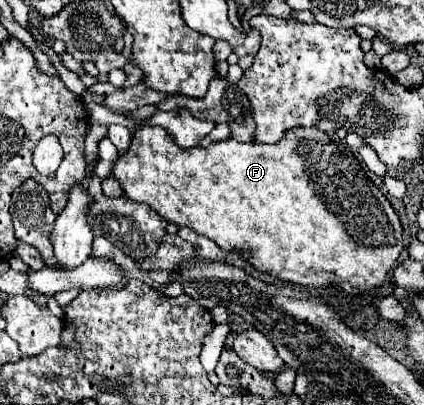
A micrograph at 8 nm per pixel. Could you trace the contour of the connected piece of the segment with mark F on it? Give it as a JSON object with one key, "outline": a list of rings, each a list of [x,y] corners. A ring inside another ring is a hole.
{"outline":[[[138,125],[136,131],[132,133],[130,139],[130,147],[118,155],[118,159],[112,163],[112,173],[110,173],[122,187],[124,197],[134,199],[134,203],[146,203],[150,205],[150,209],[154,209],[158,215],[162,215],[166,221],[172,221],[176,225],[186,225],[192,227],[194,231],[198,231],[200,235],[206,235],[208,239],[212,239],[222,251],[234,251],[240,249],[244,257],[248,257],[248,261],[264,271],[264,273],[272,273],[276,277],[280,277],[282,281],[292,281],[298,283],[302,287],[326,287],[326,285],[336,285],[346,293],[364,293],[368,289],[374,289],[378,285],[384,283],[388,269],[394,265],[394,261],[398,259],[398,255],[404,249],[402,243],[402,225],[400,219],[396,215],[396,211],[392,209],[392,205],[388,203],[388,199],[380,193],[380,189],[370,181],[370,177],[366,175],[364,165],[360,165],[360,161],[348,151],[346,145],[342,145],[332,133],[324,133],[318,131],[316,127],[294,127],[294,131],[286,131],[286,135],[274,143],[274,145],[262,145],[262,143],[242,143],[242,141],[234,141],[232,137],[224,139],[224,141],[216,141],[210,143],[206,147],[196,145],[190,149],[182,149],[172,141],[172,135],[158,127],[158,125]]]}

